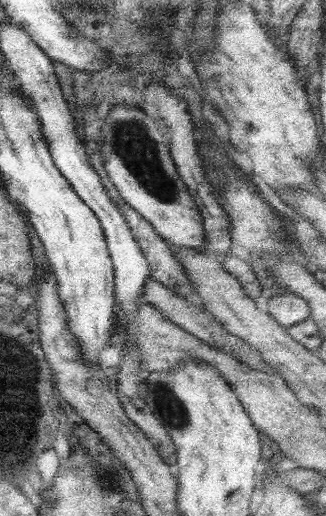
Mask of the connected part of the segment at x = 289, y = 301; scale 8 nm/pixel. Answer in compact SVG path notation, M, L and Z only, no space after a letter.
M287 292L268 298L268 304L269 314L285 329L310 317L309 304L303 298Z

